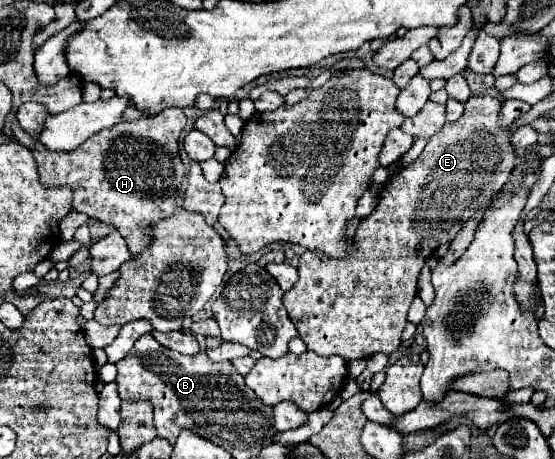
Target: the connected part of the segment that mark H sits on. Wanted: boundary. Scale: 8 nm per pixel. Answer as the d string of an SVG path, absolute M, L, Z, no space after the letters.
M24 103L20 105L20 127L32 137L34 141L34 159L38 163L38 175L40 175L40 183L44 183L46 187L70 187L74 197L72 197L72 209L86 213L88 217L94 217L102 223L110 223L114 225L120 235L126 239L128 249L132 253L140 253L146 245L148 245L148 227L164 217L168 217L180 199L180 191L184 191L184 175L186 169L180 161L178 155L178 137L182 133L182 129L186 127L186 115L180 107L168 107L164 109L160 115L152 115L146 119L134 119L134 121L122 121L110 129L104 129L96 135L92 135L92 139L88 139L84 145L80 145L80 149L76 151L64 151L64 153L56 153L46 149L38 137L44 129L46 119L50 117L50 113L46 111L46 107L42 103Z

